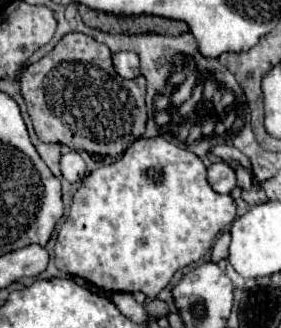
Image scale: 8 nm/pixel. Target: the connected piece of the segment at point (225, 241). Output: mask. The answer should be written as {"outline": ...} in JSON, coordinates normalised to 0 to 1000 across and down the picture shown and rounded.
{"outline":[[[794,707],[794,713],[779,720],[772,744],[758,750],[758,787],[751,787],[758,799],[779,799],[779,793],[808,787],[808,774],[815,774],[815,732],[822,732],[815,707]]]}

